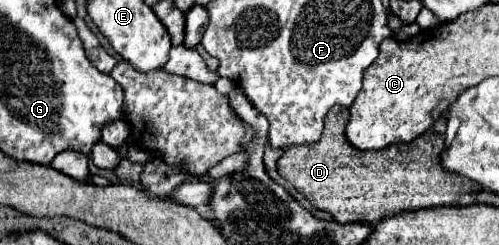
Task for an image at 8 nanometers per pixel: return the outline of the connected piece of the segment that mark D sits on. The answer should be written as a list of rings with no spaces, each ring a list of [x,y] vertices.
[[[348,111],[326,115],[322,139],[306,147],[288,147],[276,163],[278,173],[302,193],[316,209],[330,213],[338,223],[378,223],[400,211],[416,211],[436,205],[470,205],[482,193],[482,187],[442,171],[438,159],[444,139],[424,133],[412,143],[390,145],[382,151],[358,151],[344,135]]]

